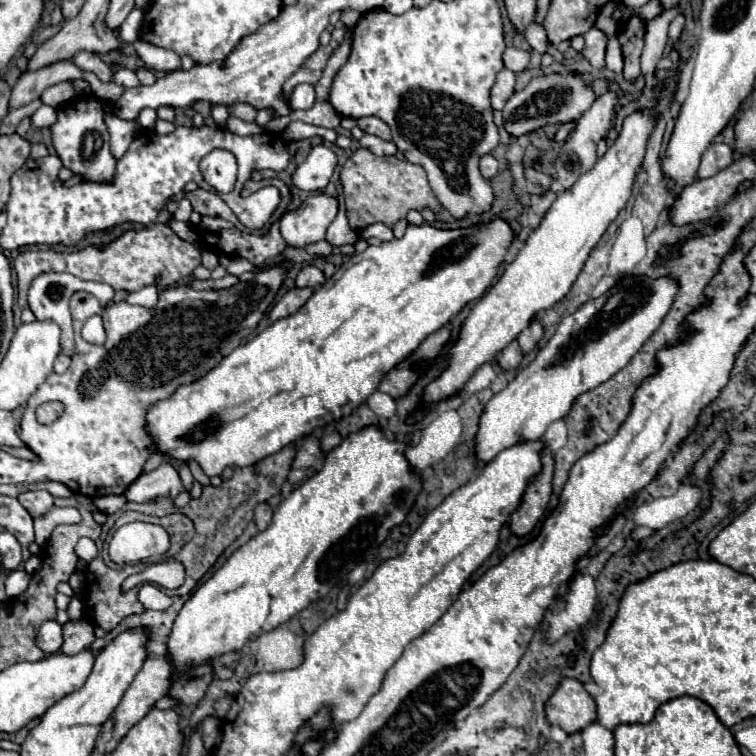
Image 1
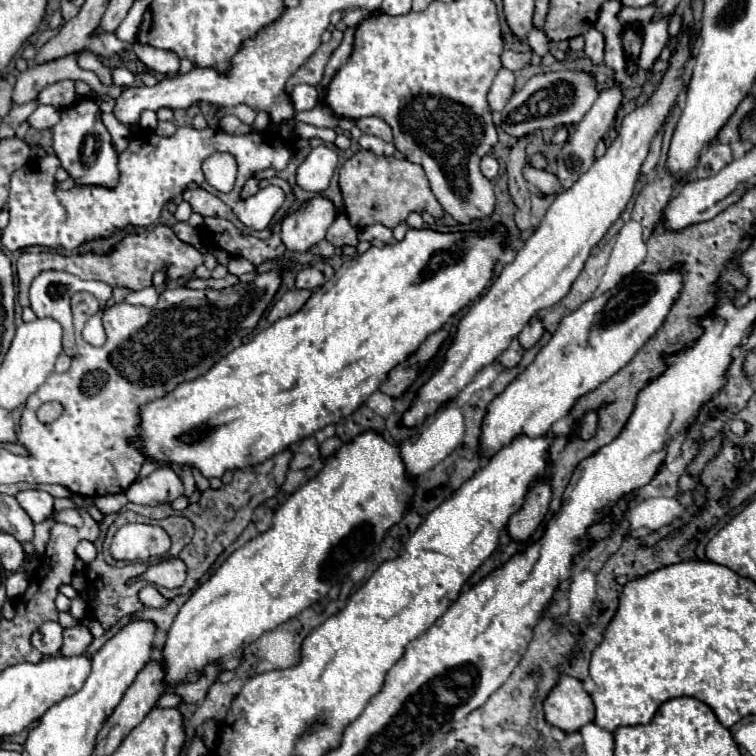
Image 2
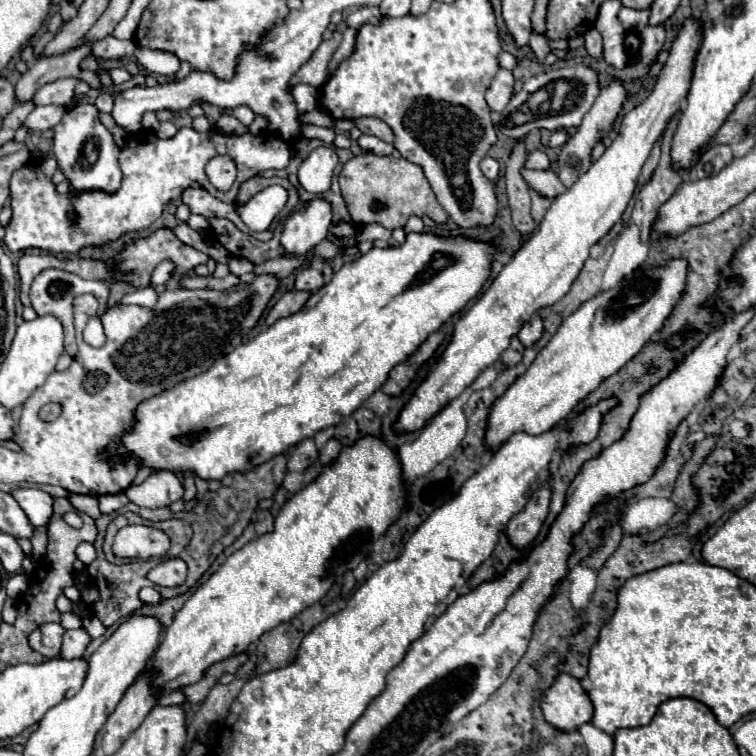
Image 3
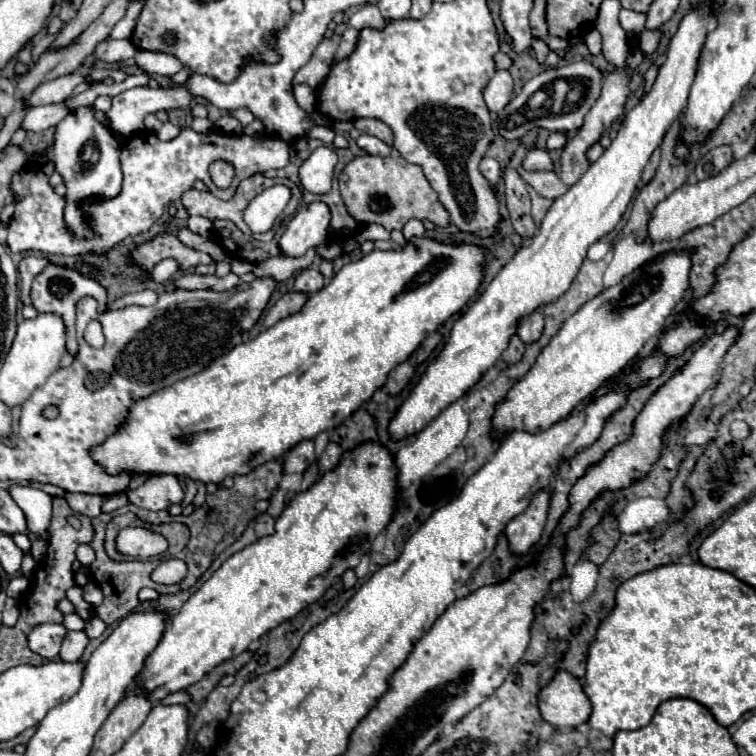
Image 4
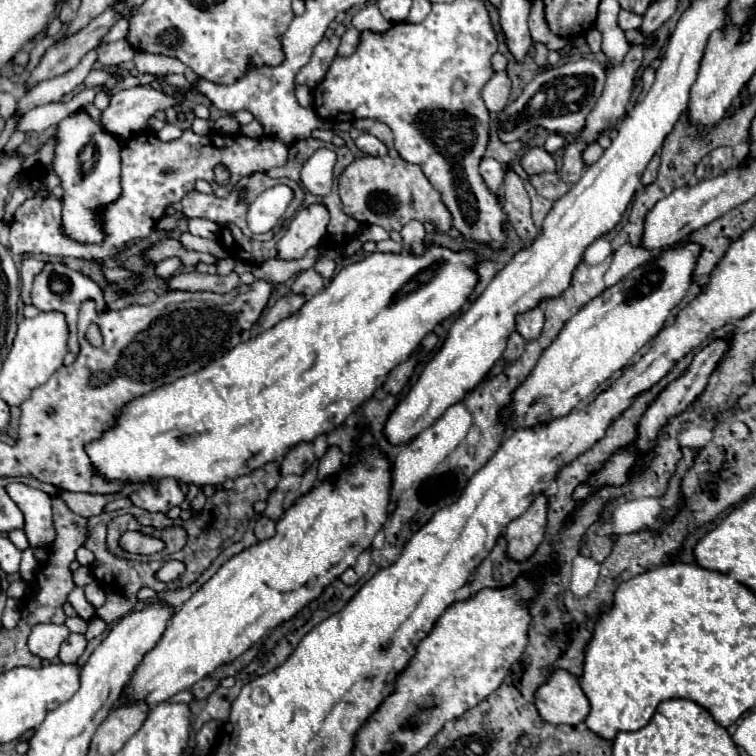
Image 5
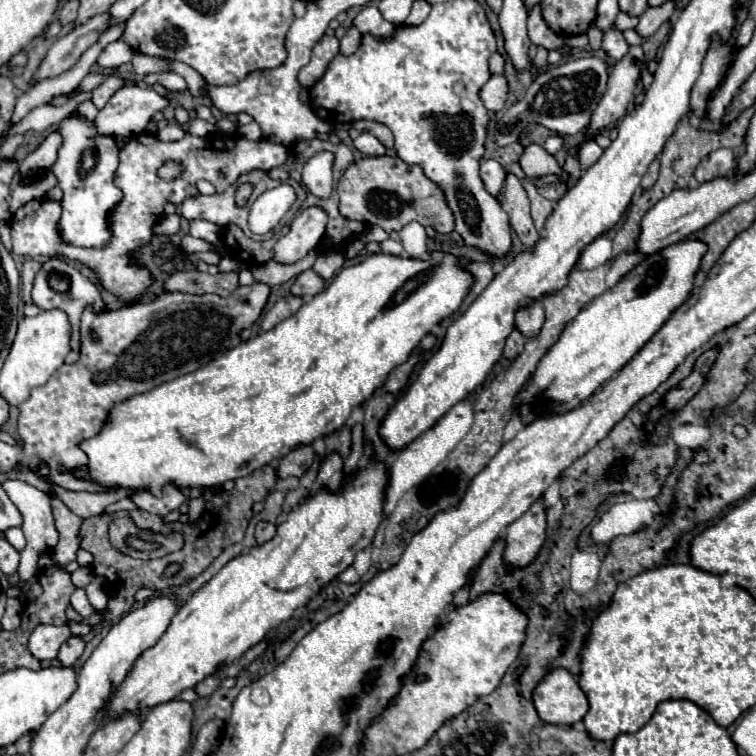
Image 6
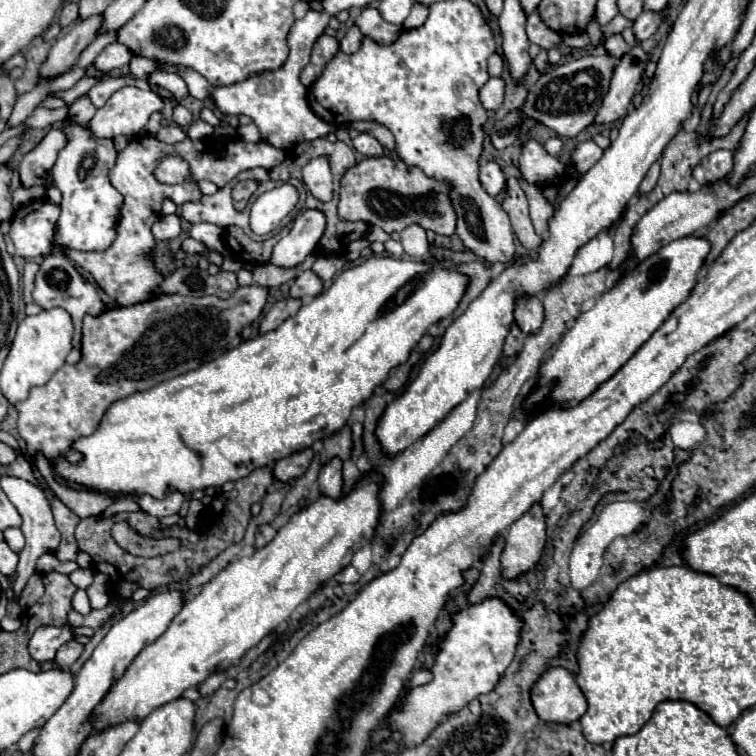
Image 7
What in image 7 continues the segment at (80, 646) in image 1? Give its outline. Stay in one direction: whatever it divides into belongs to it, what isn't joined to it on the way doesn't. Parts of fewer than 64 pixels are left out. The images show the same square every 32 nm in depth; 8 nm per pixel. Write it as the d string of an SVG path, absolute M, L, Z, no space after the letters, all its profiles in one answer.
M70 640L70 642L66 642L66 644L56 652L54 662L56 662L62 670L66 670L66 668L70 668L70 666L80 658L82 650L84 650L84 646L82 646L80 642Z

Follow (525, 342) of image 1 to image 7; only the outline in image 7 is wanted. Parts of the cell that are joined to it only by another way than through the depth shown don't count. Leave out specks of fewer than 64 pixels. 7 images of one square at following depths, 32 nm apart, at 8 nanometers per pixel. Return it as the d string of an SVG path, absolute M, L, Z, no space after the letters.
M536 294L518 296L514 302L514 320L518 322L524 334L536 332L536 328L540 328L540 324L544 322L544 308L540 304L540 296Z

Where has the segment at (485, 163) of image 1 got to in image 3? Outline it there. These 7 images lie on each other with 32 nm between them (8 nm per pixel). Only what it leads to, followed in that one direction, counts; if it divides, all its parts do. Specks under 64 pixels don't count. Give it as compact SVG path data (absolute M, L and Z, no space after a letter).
M486 156L486 158L480 162L480 170L482 170L482 174L484 174L490 182L496 182L498 176L500 176L500 166L498 166L498 162L496 162L494 158L490 158L490 156Z

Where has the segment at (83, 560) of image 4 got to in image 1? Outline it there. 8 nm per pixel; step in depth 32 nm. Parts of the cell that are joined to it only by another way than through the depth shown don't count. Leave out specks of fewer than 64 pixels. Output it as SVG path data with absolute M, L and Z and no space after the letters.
M82 538L78 544L76 544L76 554L80 560L84 562L90 562L96 558L98 550L96 550L96 544L90 540L90 538Z

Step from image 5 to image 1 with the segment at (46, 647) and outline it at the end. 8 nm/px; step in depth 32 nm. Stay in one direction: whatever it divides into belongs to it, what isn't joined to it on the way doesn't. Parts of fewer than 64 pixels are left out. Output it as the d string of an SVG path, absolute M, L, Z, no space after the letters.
M54 620L44 622L44 624L40 626L34 642L36 642L36 646L38 646L46 656L60 652L60 646L62 646L62 626L60 626L58 622L54 622Z

